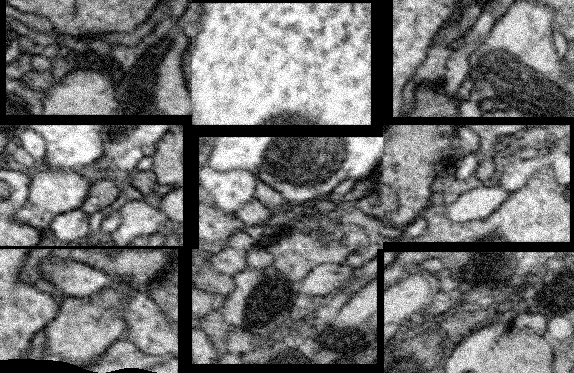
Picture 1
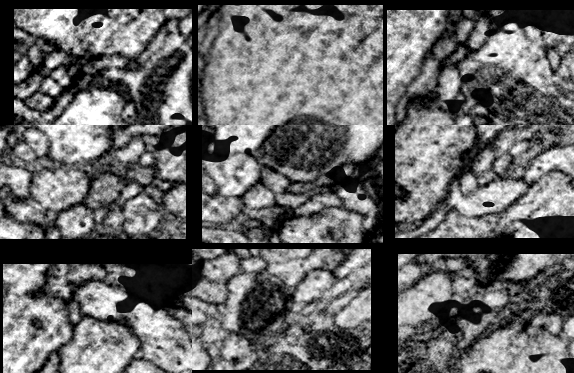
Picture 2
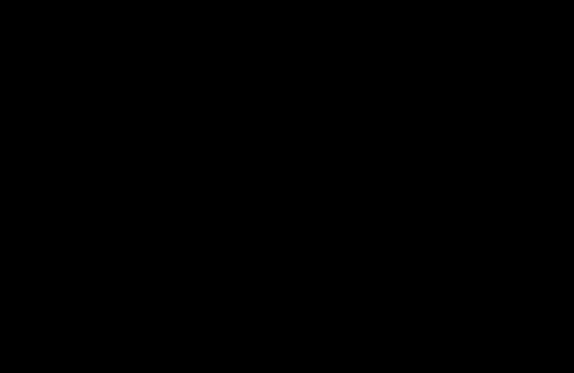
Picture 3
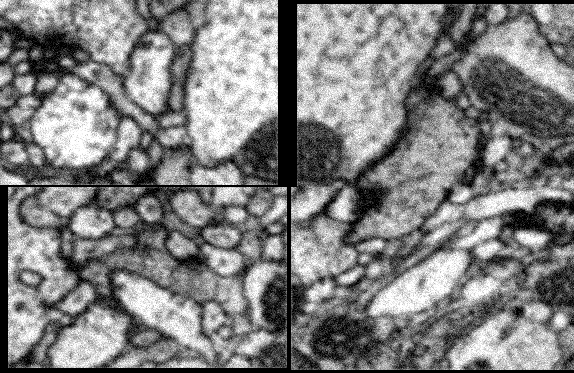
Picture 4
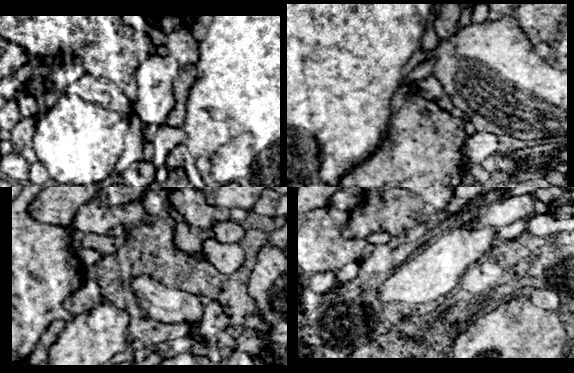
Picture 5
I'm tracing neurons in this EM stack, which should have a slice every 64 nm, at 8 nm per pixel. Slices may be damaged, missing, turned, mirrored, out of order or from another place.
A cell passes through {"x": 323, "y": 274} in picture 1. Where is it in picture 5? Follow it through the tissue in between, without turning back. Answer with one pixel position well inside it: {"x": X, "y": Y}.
{"x": 320, "y": 283}

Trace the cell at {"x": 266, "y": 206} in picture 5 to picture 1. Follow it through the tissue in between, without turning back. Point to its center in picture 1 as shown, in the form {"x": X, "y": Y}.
{"x": 252, "y": 214}

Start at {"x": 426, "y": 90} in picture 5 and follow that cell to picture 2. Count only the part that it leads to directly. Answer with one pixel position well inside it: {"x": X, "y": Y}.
{"x": 449, "y": 82}

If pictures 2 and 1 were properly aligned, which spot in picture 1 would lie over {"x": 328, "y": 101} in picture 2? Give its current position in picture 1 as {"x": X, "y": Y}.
{"x": 311, "y": 99}

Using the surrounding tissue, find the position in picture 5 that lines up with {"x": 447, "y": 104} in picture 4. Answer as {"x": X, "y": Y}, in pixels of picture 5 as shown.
{"x": 430, "y": 105}

